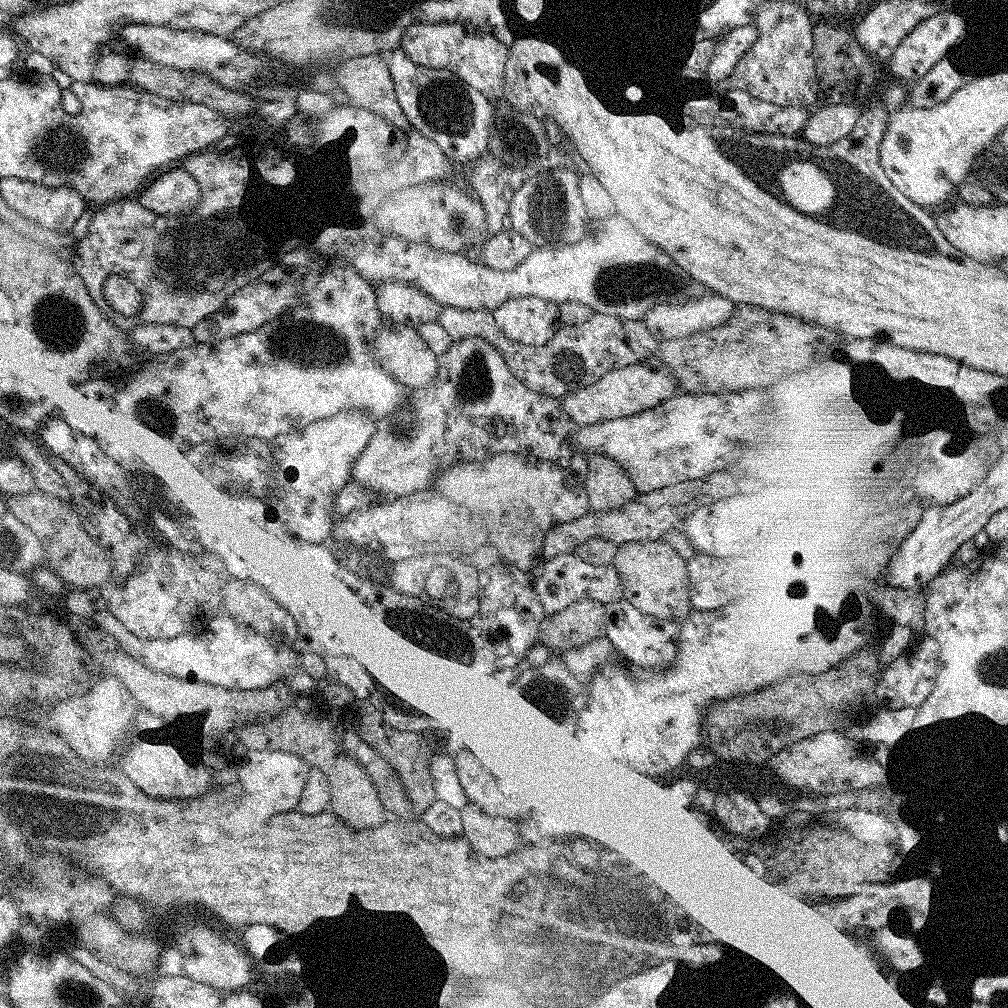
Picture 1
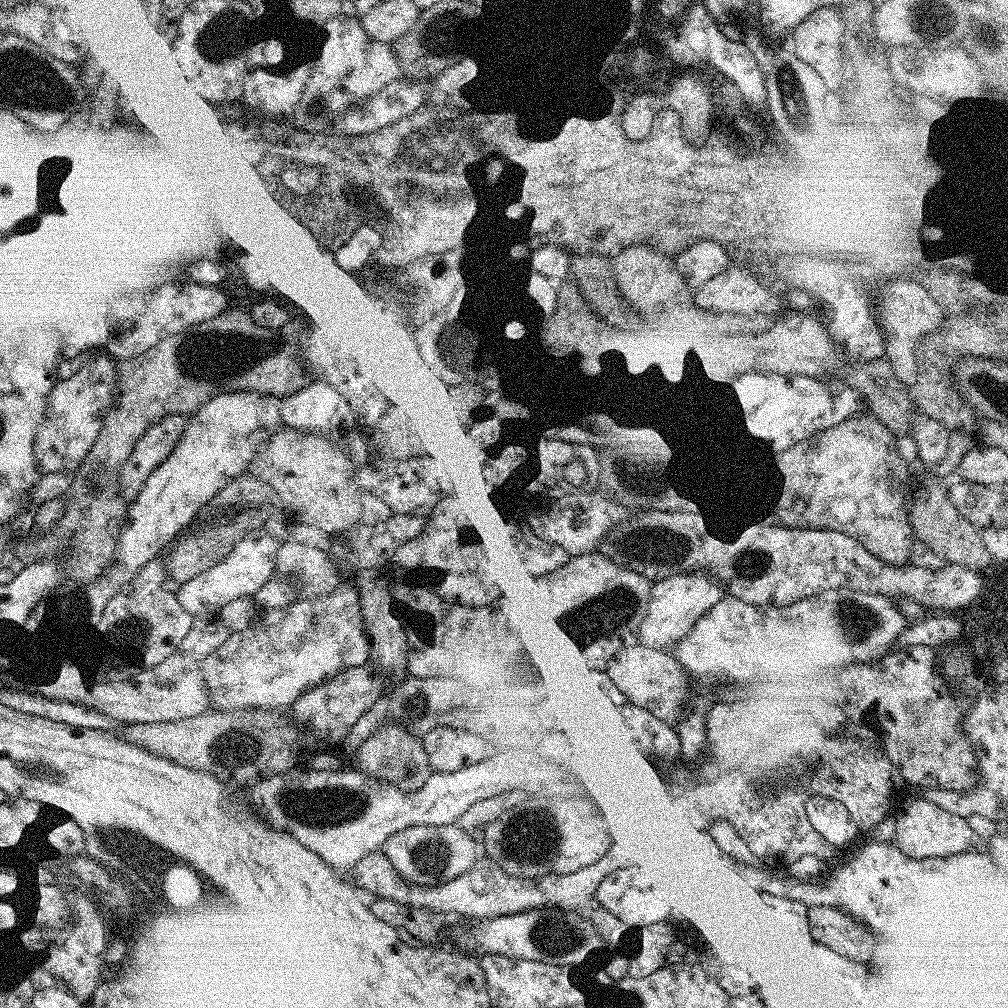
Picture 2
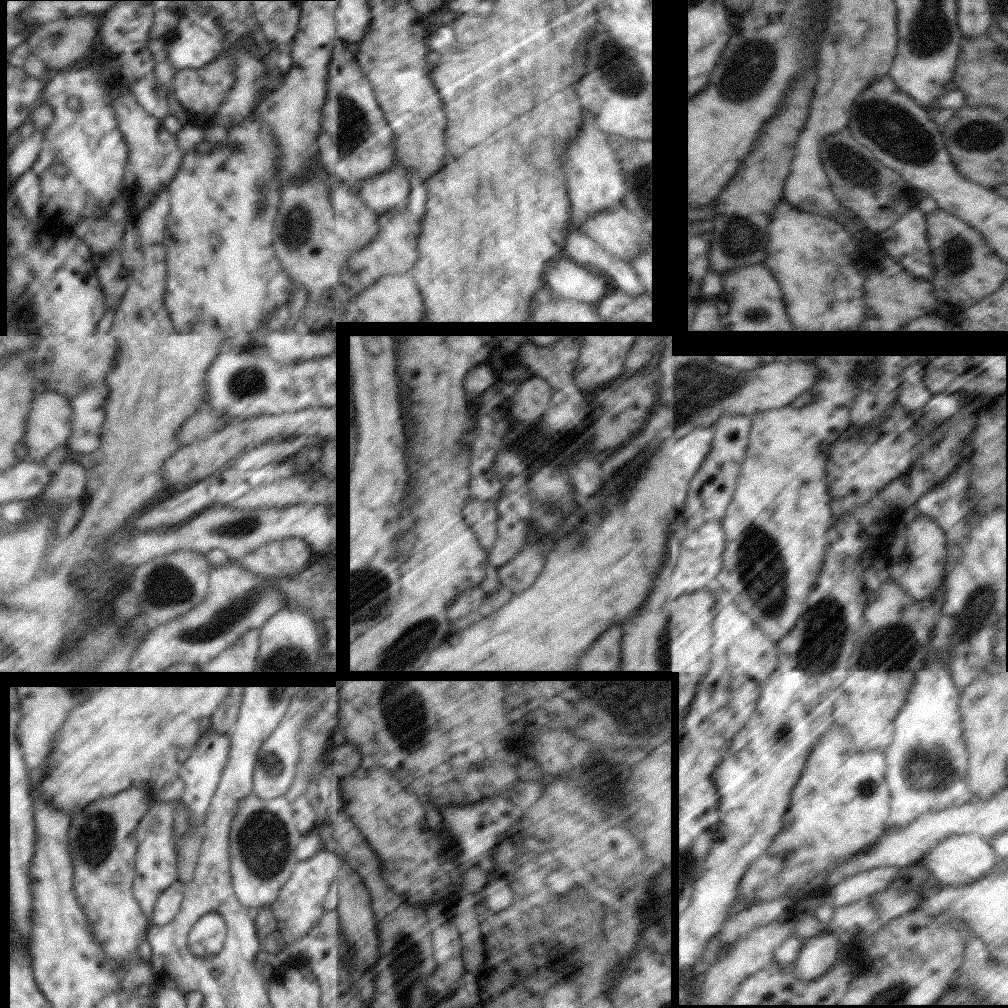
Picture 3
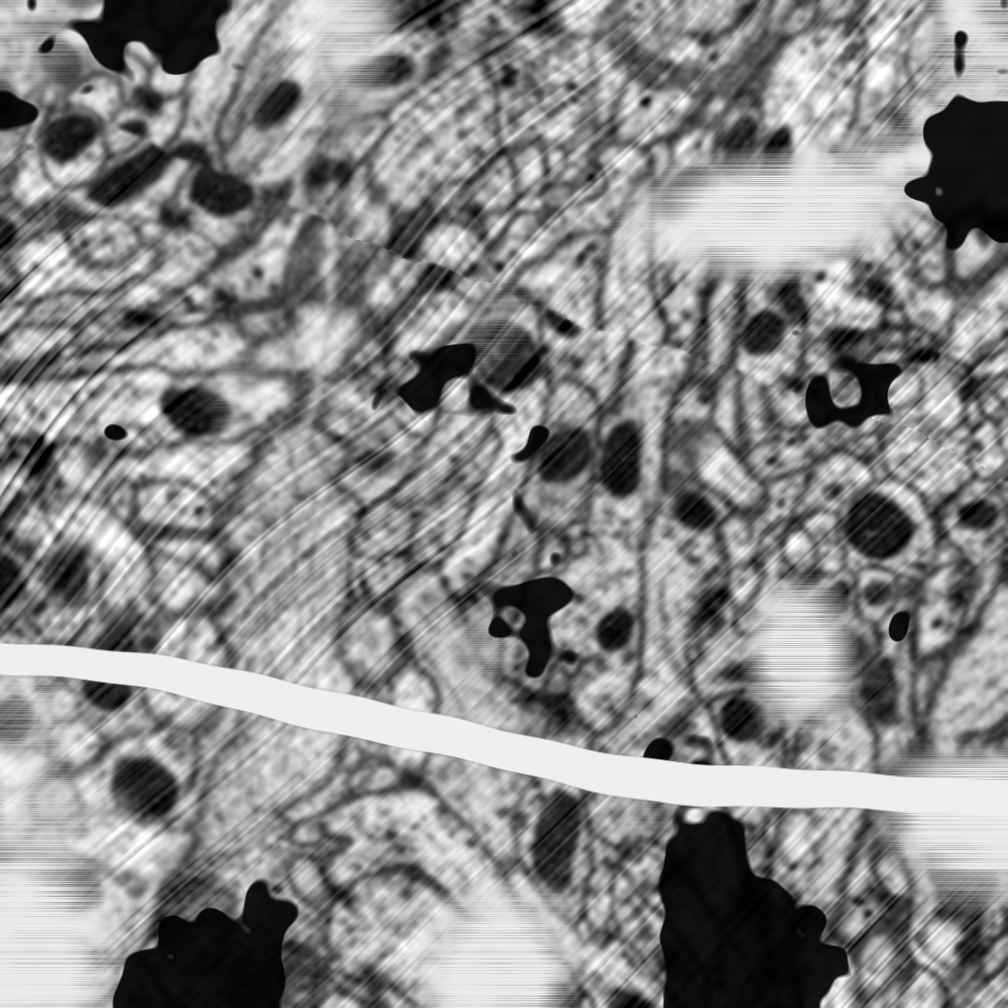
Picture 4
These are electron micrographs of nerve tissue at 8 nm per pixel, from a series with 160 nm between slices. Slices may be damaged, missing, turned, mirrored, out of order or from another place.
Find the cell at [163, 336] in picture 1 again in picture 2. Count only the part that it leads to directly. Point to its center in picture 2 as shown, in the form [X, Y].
[828, 717]

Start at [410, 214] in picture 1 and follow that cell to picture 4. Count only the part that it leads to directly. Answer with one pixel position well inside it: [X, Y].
[887, 526]

